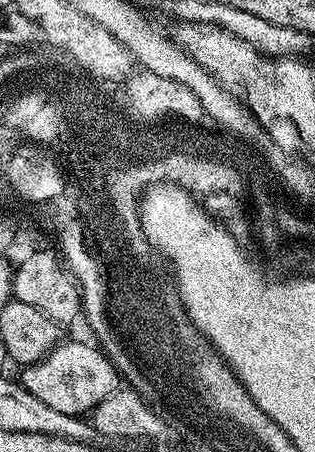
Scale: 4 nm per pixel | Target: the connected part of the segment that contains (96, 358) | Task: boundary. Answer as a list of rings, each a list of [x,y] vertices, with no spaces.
[[[59,341],[42,359],[33,366],[21,367],[20,381],[22,386],[36,400],[56,408],[56,412],[64,412],[68,416],[86,416],[108,396],[115,394],[120,388],[120,375],[116,367],[97,345],[89,346],[86,342]]]

